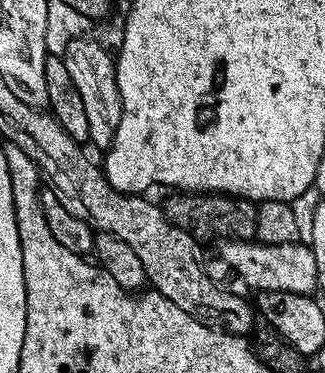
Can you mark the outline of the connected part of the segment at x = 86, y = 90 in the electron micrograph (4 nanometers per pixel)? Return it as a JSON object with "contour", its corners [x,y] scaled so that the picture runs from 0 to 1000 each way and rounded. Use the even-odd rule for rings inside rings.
{"contour":[[[252,102],[212,113],[191,153],[212,201],[237,231],[237,244],[249,252],[249,273],[262,282],[262,308],[274,324],[274,378],[283,389],[295,386],[308,402],[326,402],[342,394],[360,359],[360,338],[372,338],[378,276],[360,241],[345,142],[329,142],[298,110],[274,105]]]}

